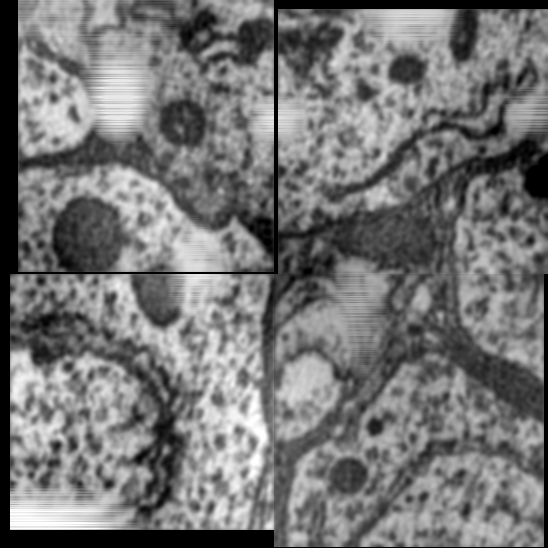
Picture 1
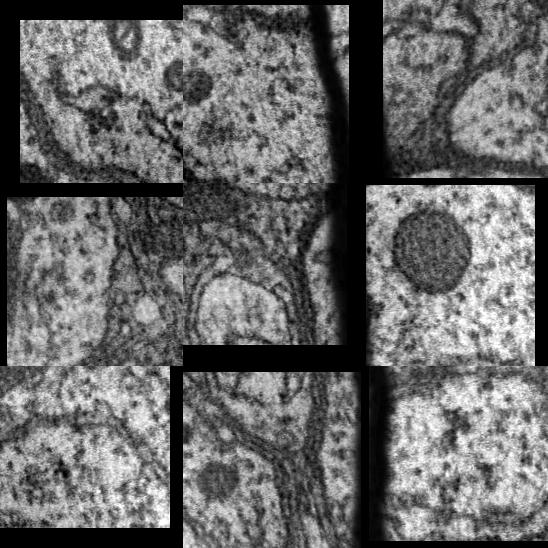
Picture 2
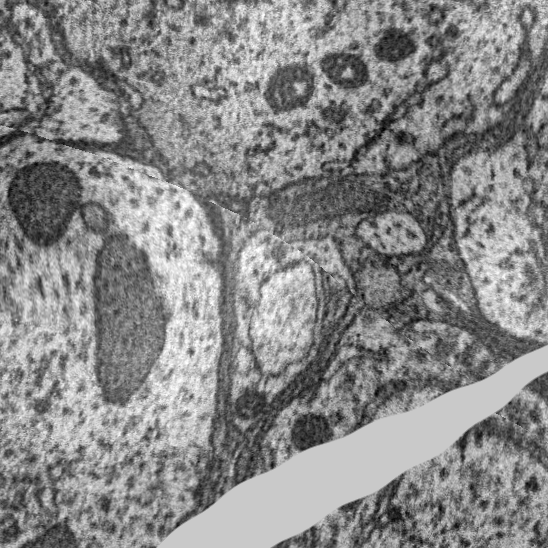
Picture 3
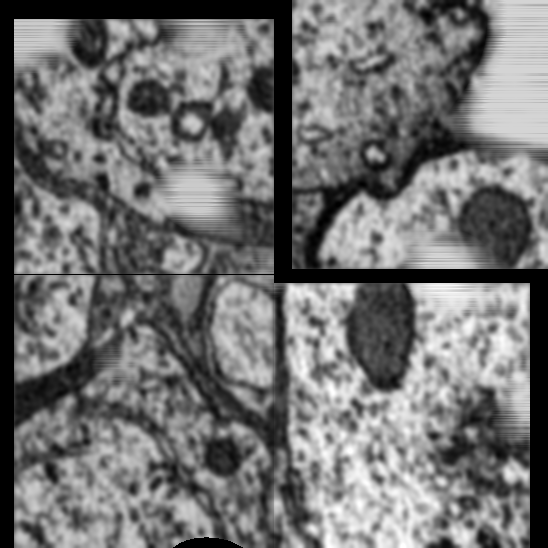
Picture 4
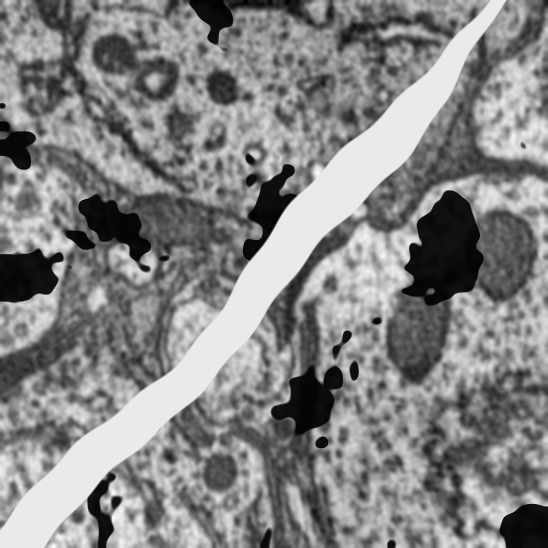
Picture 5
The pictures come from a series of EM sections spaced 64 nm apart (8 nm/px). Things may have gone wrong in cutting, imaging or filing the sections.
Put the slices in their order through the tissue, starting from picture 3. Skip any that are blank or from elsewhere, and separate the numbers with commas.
3, 4, 5, 2, 1

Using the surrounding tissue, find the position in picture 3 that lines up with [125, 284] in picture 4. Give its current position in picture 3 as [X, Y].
[430, 253]

